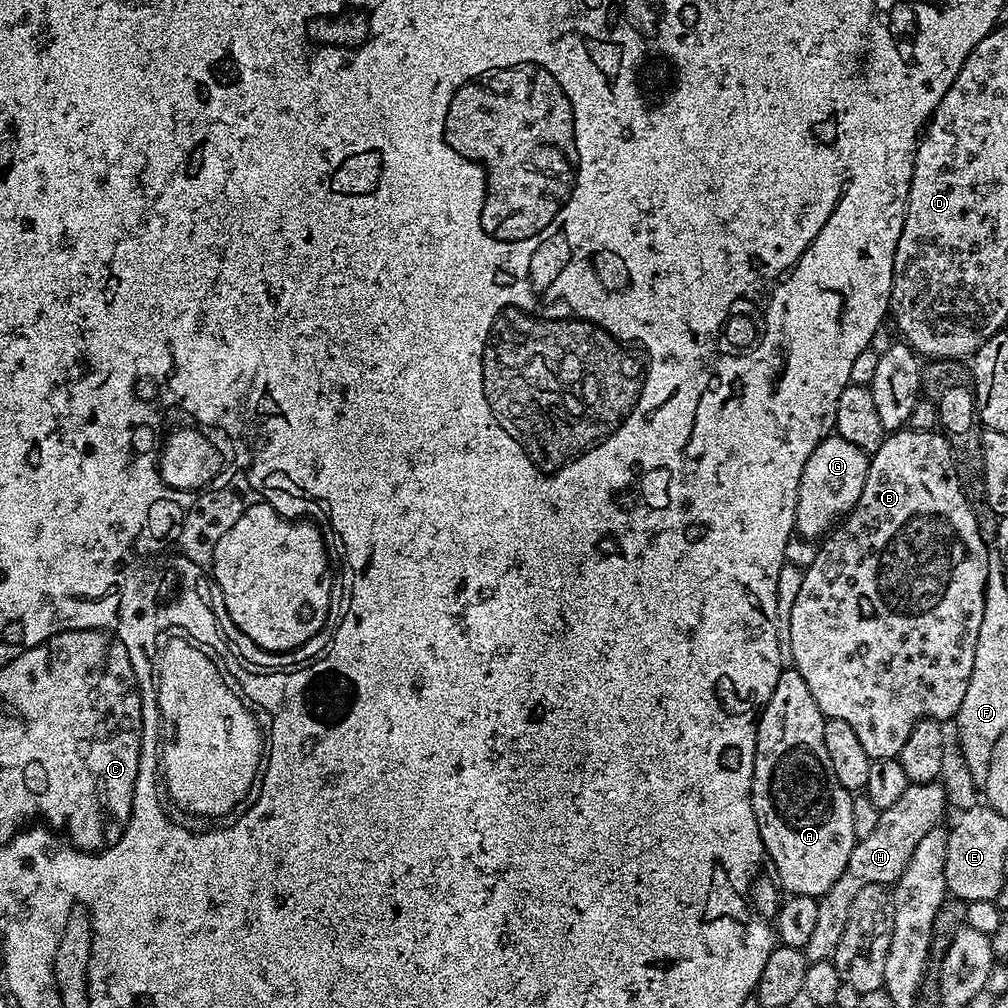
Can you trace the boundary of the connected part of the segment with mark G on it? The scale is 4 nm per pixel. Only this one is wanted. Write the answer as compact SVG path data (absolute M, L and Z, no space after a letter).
M839 435L826 436L804 467L799 508L796 511L796 532L808 540L831 533L860 503L869 463L869 453L854 446L854 442L846 442L846 438Z

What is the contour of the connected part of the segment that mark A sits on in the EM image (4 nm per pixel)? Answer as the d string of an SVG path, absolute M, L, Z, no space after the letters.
M788 666L783 669L774 686L774 694L768 700L768 705L764 707L756 725L756 777L752 780L752 794L756 806L756 820L760 823L760 836L764 839L764 848L768 852L771 863L780 874L779 883L789 889L787 890L793 896L814 896L822 897L838 882L842 870L846 870L846 862L850 862L850 854L854 850L857 842L856 832L854 830L854 806L852 805L853 793L838 782L838 774L834 774L834 762L830 762L830 750L826 750L826 734L824 733L825 722L824 711L814 700L814 694L810 692L810 686L806 684L806 678L802 676L795 666Z

